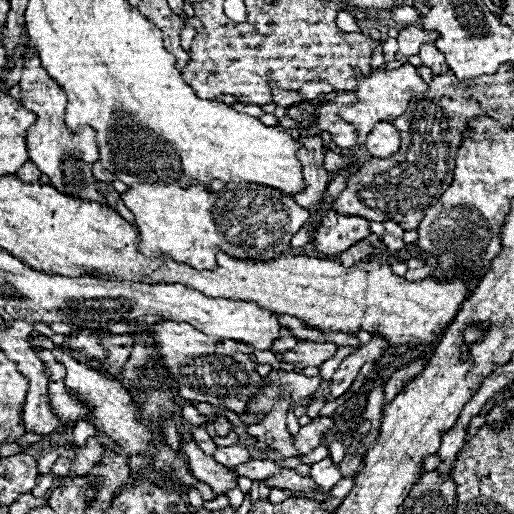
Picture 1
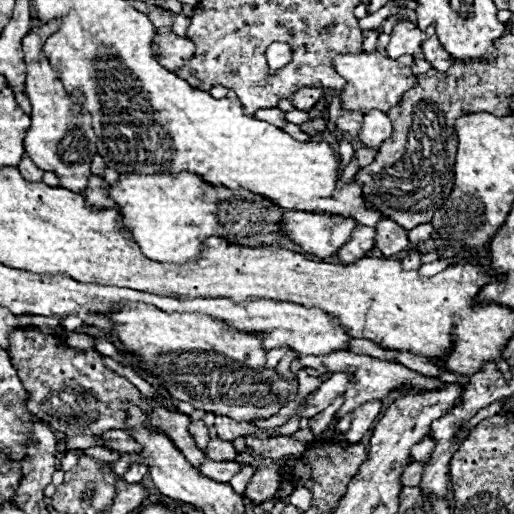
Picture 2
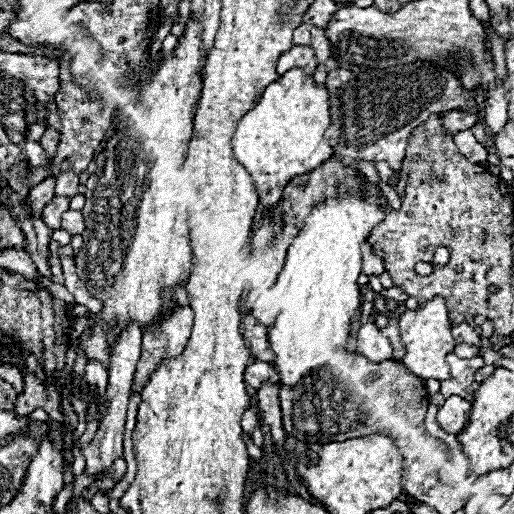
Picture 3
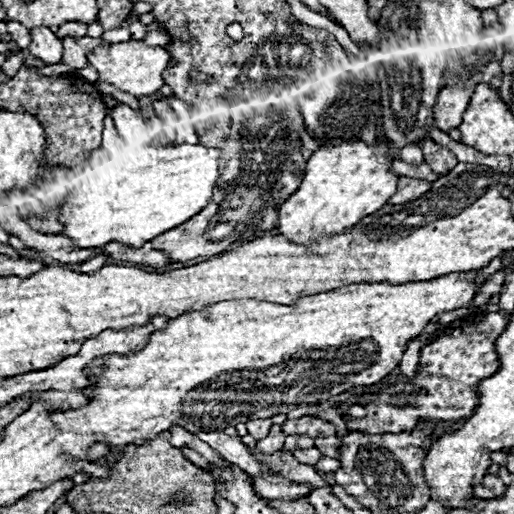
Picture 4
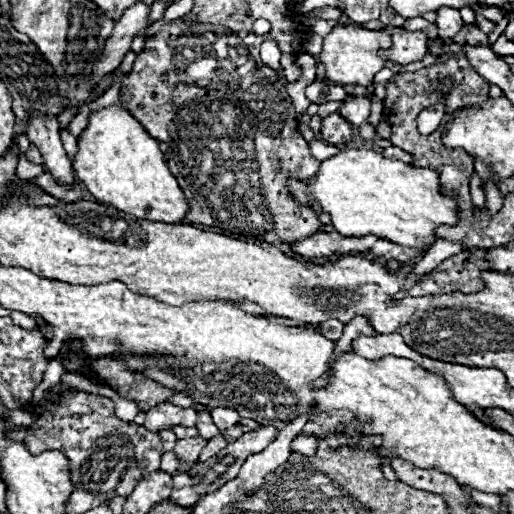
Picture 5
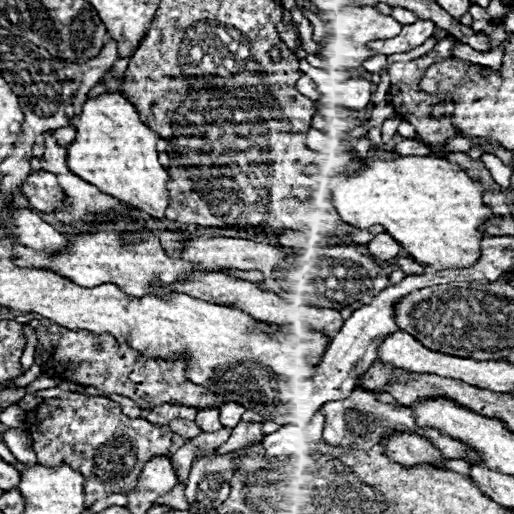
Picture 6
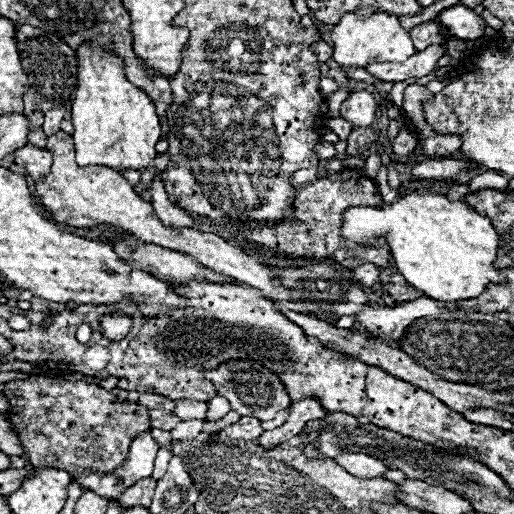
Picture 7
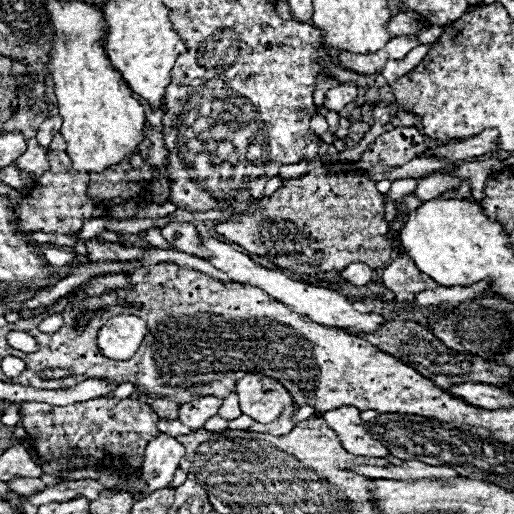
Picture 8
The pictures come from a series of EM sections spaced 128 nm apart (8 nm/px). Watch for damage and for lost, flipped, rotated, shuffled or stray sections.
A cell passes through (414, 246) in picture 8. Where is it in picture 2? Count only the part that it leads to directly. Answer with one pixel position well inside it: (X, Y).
(147, 120)

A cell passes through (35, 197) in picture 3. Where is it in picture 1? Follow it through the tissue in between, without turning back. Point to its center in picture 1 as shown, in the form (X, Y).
(256, 470)

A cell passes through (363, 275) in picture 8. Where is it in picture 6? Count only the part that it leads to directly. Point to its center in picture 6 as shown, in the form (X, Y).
(385, 247)

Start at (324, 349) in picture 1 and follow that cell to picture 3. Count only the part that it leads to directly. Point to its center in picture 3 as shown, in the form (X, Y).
(107, 444)

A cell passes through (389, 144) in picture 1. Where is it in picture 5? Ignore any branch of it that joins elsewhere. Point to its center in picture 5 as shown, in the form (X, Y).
(358, 109)

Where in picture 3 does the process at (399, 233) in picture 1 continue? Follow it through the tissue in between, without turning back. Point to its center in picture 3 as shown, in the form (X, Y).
(254, 376)

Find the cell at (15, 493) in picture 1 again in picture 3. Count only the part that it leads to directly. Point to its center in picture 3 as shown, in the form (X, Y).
(7, 2)

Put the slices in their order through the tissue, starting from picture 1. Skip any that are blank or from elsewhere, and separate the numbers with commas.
1, 2, 3, 4, 5, 6, 7, 8

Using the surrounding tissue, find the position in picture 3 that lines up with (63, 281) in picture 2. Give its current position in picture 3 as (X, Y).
(204, 45)

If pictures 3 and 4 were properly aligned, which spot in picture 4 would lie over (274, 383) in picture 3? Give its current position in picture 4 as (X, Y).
(84, 239)

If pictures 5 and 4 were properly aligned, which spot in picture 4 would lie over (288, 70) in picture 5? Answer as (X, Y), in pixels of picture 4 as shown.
(202, 73)

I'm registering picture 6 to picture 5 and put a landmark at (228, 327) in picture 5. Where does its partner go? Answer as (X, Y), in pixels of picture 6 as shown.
(232, 327)

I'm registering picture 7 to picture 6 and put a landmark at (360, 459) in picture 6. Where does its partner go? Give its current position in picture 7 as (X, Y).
(336, 478)

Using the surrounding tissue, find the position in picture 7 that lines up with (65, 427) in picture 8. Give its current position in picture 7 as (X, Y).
(51, 410)

